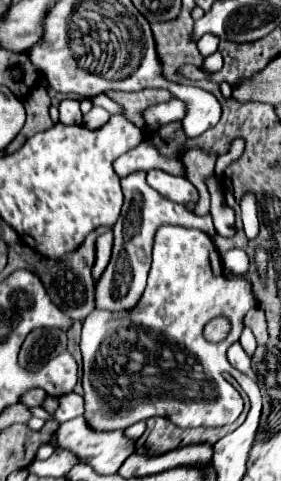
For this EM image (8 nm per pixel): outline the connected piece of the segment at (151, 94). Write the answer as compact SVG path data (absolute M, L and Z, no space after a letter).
M144 89L138 93L120 93L120 91L108 91L108 97L112 97L116 103L120 103L124 107L124 115L138 125L140 129L146 131L146 123L142 119L142 111L150 105L162 103L170 99L170 93L164 89Z

